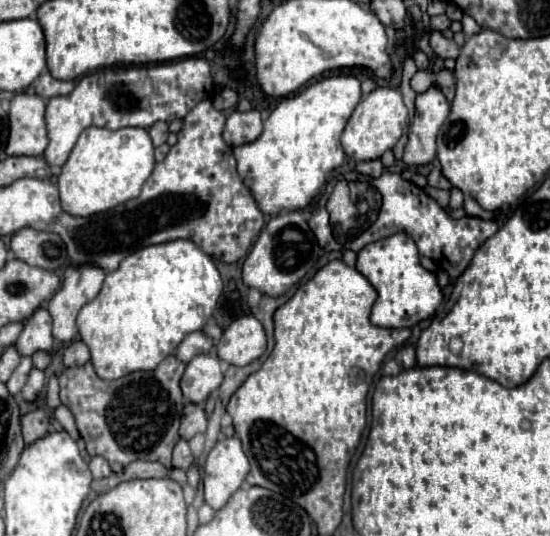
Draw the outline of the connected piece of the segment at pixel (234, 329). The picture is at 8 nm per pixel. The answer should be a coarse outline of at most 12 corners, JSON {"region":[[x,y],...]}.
{"region":[[243,315],[223,331],[219,359],[239,367],[265,353],[265,329]]}

